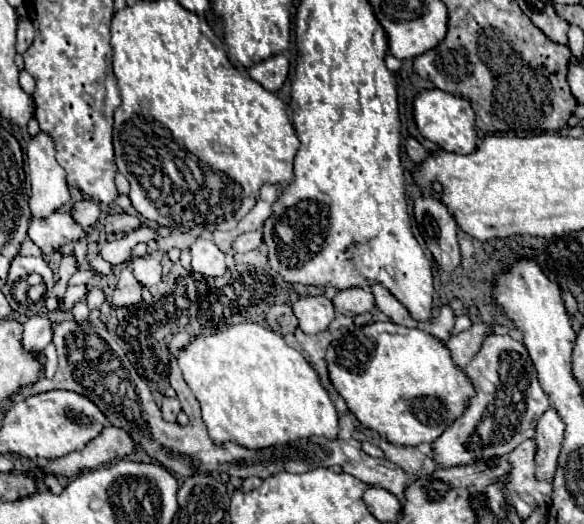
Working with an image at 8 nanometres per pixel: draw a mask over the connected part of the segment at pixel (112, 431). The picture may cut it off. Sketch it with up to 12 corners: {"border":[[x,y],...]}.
{"border":[[106,426],[84,450],[52,460],[46,474],[74,476],[138,450],[126,430]]}

